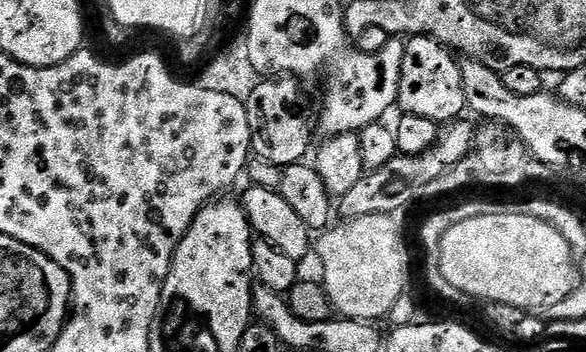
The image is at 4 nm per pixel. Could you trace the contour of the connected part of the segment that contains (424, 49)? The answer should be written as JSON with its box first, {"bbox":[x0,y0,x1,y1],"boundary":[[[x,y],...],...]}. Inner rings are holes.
{"bbox":[396,37,466,123],"boundary":[[[409,37],[405,41],[396,108],[402,114],[423,115],[423,119],[438,123],[452,123],[466,112],[458,58],[434,37]]]}

